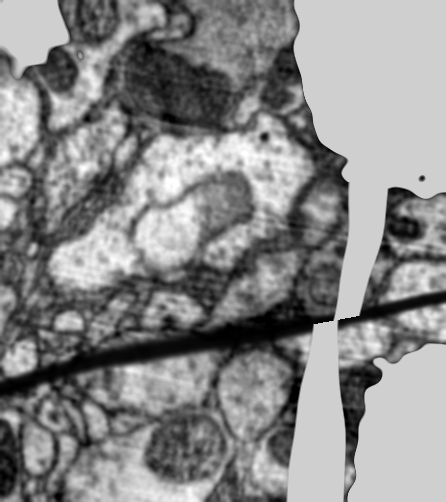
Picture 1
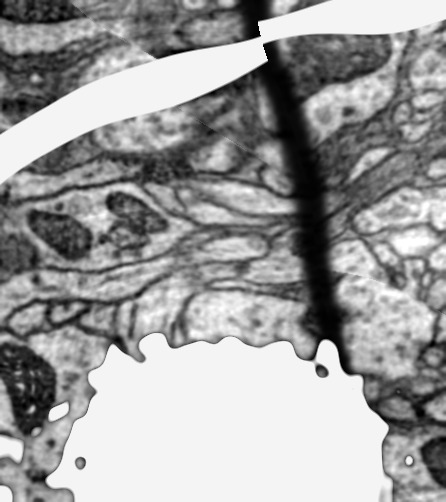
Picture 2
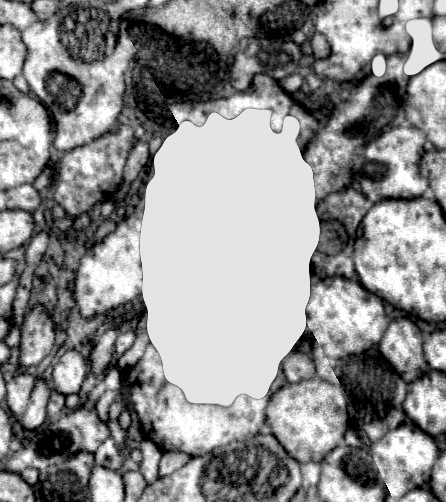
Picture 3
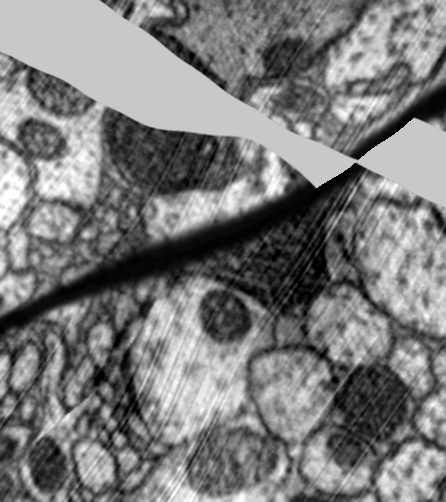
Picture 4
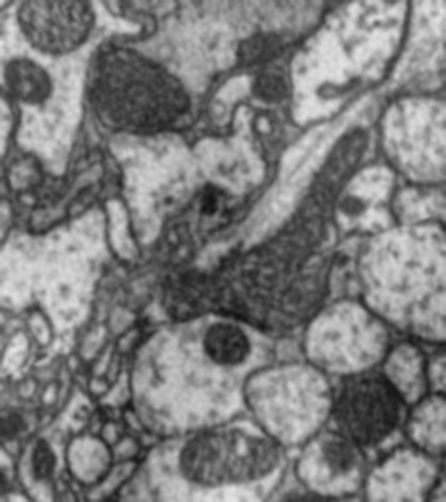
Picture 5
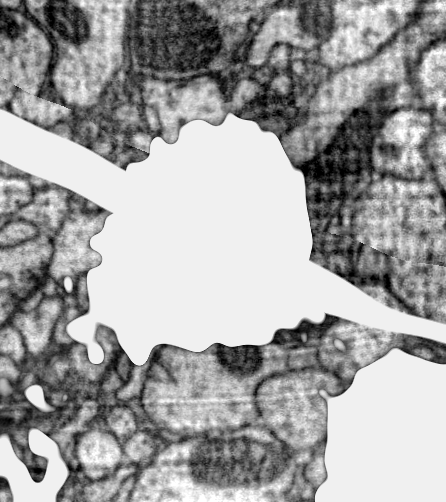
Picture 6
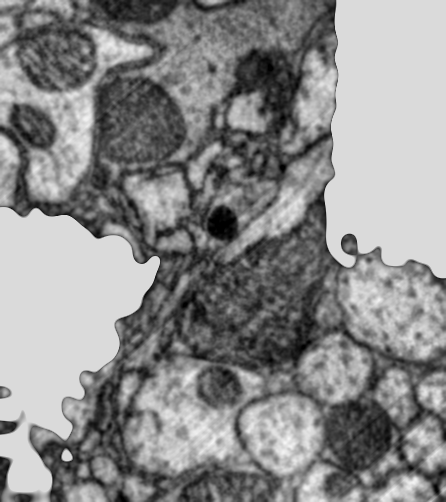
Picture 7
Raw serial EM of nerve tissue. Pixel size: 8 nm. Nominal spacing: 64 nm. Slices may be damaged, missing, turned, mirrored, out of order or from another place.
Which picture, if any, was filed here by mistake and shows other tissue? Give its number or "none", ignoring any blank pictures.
2

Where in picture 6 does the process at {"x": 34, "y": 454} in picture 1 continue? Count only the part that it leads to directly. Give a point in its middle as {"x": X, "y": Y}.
{"x": 99, "y": 452}

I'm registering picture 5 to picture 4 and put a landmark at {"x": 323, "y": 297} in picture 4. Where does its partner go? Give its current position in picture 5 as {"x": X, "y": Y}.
{"x": 320, "y": 315}

